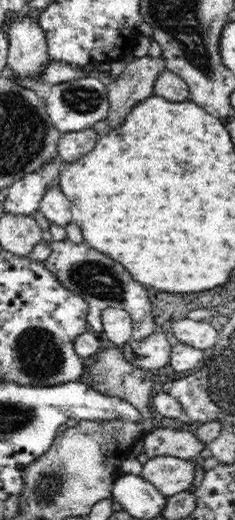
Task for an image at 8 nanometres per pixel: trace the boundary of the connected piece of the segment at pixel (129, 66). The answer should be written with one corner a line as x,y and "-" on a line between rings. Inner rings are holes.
163,56
133,58
125,64
122,73
110,82
105,81
109,110
107,121
110,129
119,127
125,117
141,101
152,97
154,81
166,69

